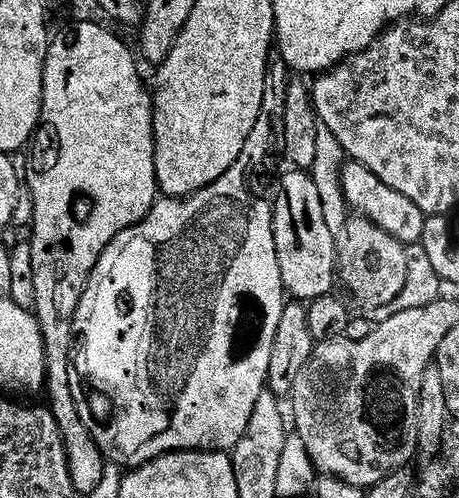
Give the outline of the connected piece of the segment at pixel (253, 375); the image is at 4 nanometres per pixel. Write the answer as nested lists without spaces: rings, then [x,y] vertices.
[[[279,53],[270,54],[268,61],[267,73],[264,77],[263,89],[263,105],[260,106],[259,118],[255,121],[255,126],[251,129],[251,134],[247,137],[247,142],[243,145],[243,152],[239,155],[239,161],[235,161],[235,165],[231,165],[231,169],[227,169],[227,173],[223,173],[223,177],[219,177],[219,181],[215,181],[211,185],[207,185],[202,191],[196,191],[194,195],[190,195],[184,199],[171,199],[168,197],[158,198],[157,202],[153,204],[149,215],[142,223],[136,223],[133,227],[123,229],[123,233],[119,233],[111,241],[111,245],[107,245],[107,249],[99,257],[97,268],[91,273],[87,289],[83,293],[83,297],[79,301],[79,309],[75,313],[75,321],[73,322],[74,336],[79,340],[75,347],[75,354],[73,356],[73,370],[76,378],[89,379],[89,383],[93,386],[92,390],[98,395],[106,395],[113,402],[113,414],[111,418],[104,424],[104,426],[97,425],[92,428],[93,439],[99,445],[99,449],[104,453],[106,460],[110,464],[116,465],[122,469],[136,469],[147,465],[151,461],[155,461],[161,455],[169,455],[173,451],[219,451],[222,453],[232,452],[233,448],[243,437],[243,433],[247,433],[247,425],[251,421],[251,413],[255,413],[255,401],[259,401],[259,397],[267,389],[268,369],[271,364],[271,349],[275,342],[275,335],[278,332],[280,317],[283,315],[284,307],[287,304],[287,292],[283,285],[283,277],[279,273],[279,257],[275,249],[275,237],[273,236],[273,203],[266,200],[263,196],[266,195],[271,185],[268,181],[268,175],[275,172],[277,167],[269,160],[273,155],[282,156],[284,154],[284,124],[283,118],[286,113],[287,89],[291,82],[291,72],[286,65],[286,61]]]

